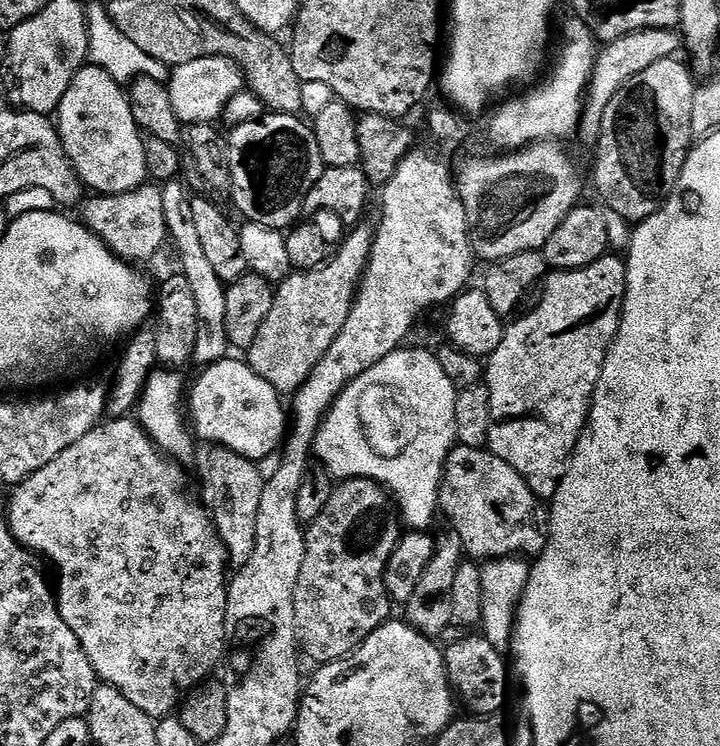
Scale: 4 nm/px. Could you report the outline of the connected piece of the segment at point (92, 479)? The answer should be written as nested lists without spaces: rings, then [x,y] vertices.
[[[105,419],[96,425],[86,438],[78,438],[74,446],[66,446],[54,462],[42,466],[34,474],[30,474],[20,484],[11,489],[12,497],[6,500],[8,506],[8,525],[18,543],[23,544],[29,552],[39,554],[45,561],[56,567],[60,575],[60,588],[56,592],[56,605],[60,607],[62,618],[70,630],[78,638],[82,650],[86,650],[86,658],[94,666],[97,677],[103,683],[114,686],[153,718],[171,716],[181,706],[185,696],[209,677],[220,664],[224,651],[230,640],[230,625],[226,618],[228,605],[228,585],[230,583],[230,561],[224,543],[216,533],[216,525],[212,522],[212,513],[199,499],[188,496],[188,484],[184,481],[184,472],[173,457],[164,455],[160,448],[148,437],[148,432],[140,424],[139,419]]]

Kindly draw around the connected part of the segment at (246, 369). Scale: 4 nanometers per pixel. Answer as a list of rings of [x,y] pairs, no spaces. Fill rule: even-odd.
[[[225,358],[223,360],[211,361],[200,372],[200,377],[196,381],[191,381],[190,391],[186,396],[186,412],[190,417],[190,428],[197,437],[200,436],[208,443],[208,446],[219,446],[234,450],[234,454],[242,454],[242,458],[264,462],[264,459],[275,453],[283,445],[286,439],[286,404],[282,401],[281,393],[266,382],[255,372],[252,367],[243,359],[232,360]]]

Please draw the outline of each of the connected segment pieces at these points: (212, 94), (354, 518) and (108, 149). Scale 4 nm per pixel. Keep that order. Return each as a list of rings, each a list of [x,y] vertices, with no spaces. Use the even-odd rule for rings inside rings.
[[[221,56],[198,58],[194,62],[177,64],[171,69],[166,83],[170,94],[170,106],[174,106],[174,114],[184,126],[219,121],[226,102],[230,102],[234,94],[243,92],[246,88],[243,70],[232,60]]]
[[[346,480],[337,483],[335,487],[333,487],[332,493],[330,494],[330,502],[326,502],[326,510],[322,510],[322,514],[318,514],[318,518],[314,518],[314,522],[307,525],[304,534],[302,574],[298,574],[298,586],[294,590],[296,638],[299,651],[303,653],[305,657],[308,655],[310,659],[316,660],[315,663],[317,665],[334,662],[338,658],[351,654],[362,641],[370,638],[370,634],[374,634],[374,630],[378,630],[378,626],[388,623],[390,617],[393,615],[394,605],[384,585],[384,575],[386,574],[386,566],[388,565],[390,554],[396,549],[396,543],[400,541],[401,535],[402,517],[387,488],[384,488],[380,484],[375,484],[373,480]]]
[[[85,66],[70,82],[58,109],[58,131],[85,189],[102,196],[133,192],[149,179],[144,136],[134,122],[127,91],[104,66]]]

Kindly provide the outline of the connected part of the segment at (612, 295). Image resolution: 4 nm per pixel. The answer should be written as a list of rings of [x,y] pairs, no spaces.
[[[619,255],[603,256],[598,258],[598,262],[578,270],[549,271],[536,309],[525,320],[513,319],[513,324],[505,327],[498,350],[494,350],[494,354],[486,360],[486,383],[492,411],[487,449],[502,458],[502,462],[514,466],[537,498],[551,498],[562,482],[572,452],[584,432],[596,383],[620,325],[628,266],[616,256]]]

